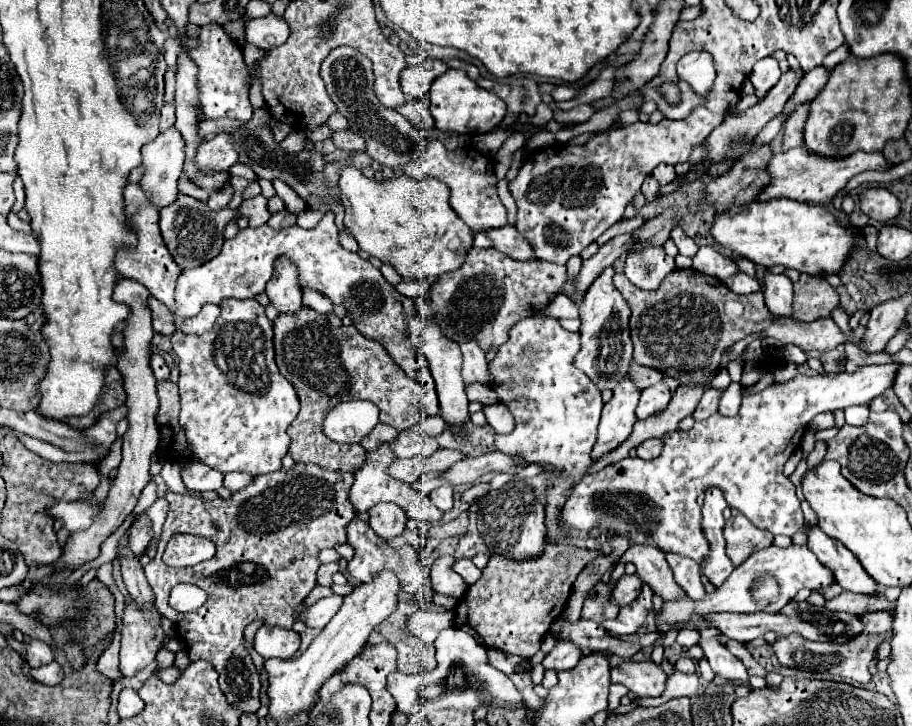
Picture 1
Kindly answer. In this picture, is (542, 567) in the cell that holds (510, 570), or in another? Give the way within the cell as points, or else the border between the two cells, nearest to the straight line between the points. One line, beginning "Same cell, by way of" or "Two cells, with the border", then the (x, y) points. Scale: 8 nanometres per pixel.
Same cell, by way of (517, 581)

